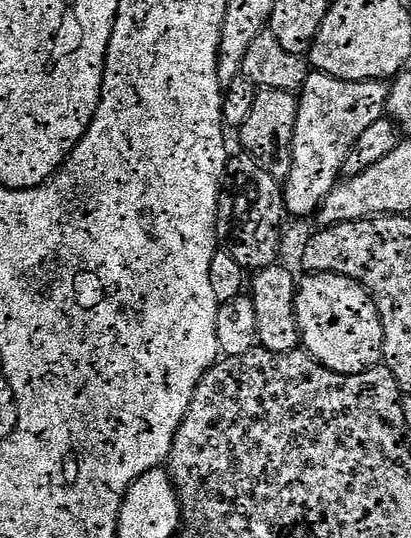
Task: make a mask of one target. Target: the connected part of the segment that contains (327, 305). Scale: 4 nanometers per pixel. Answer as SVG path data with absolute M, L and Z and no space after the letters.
M311 275L303 279L294 303L305 353L337 374L363 374L379 365L383 361L382 321L361 281L330 275Z

